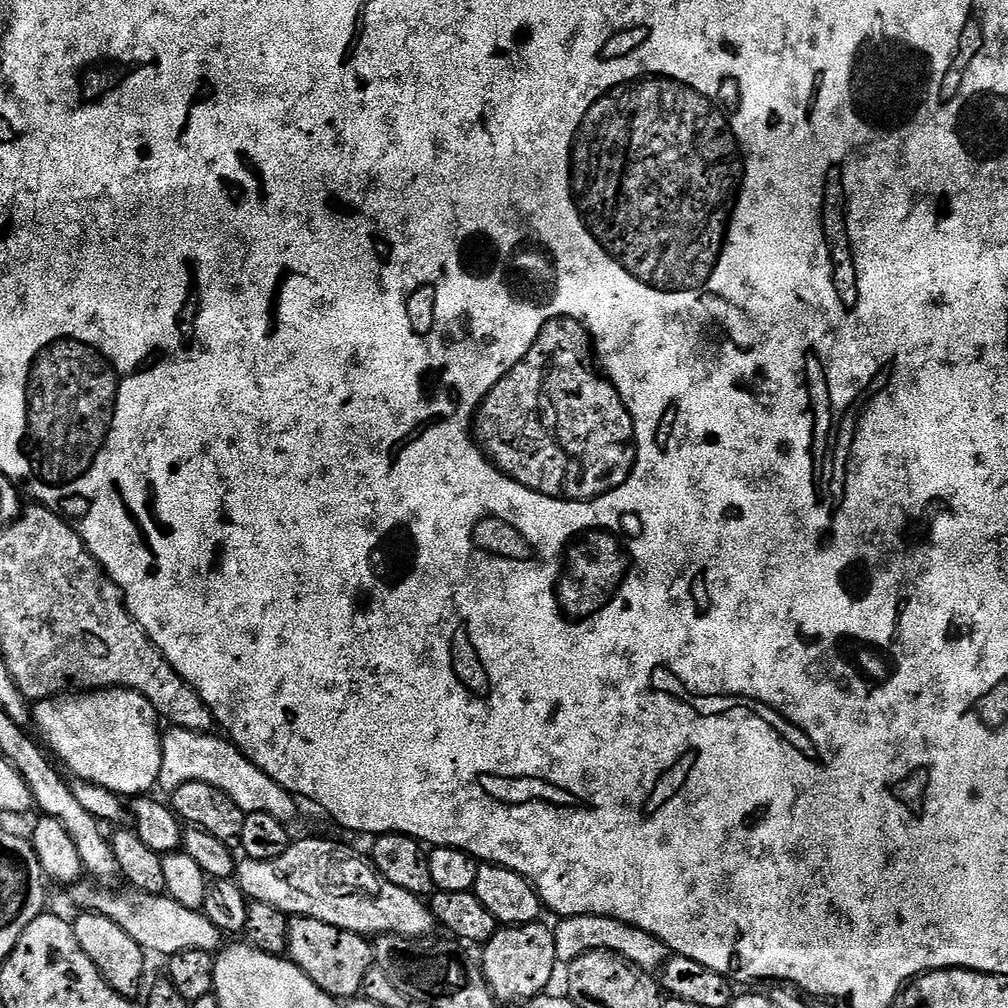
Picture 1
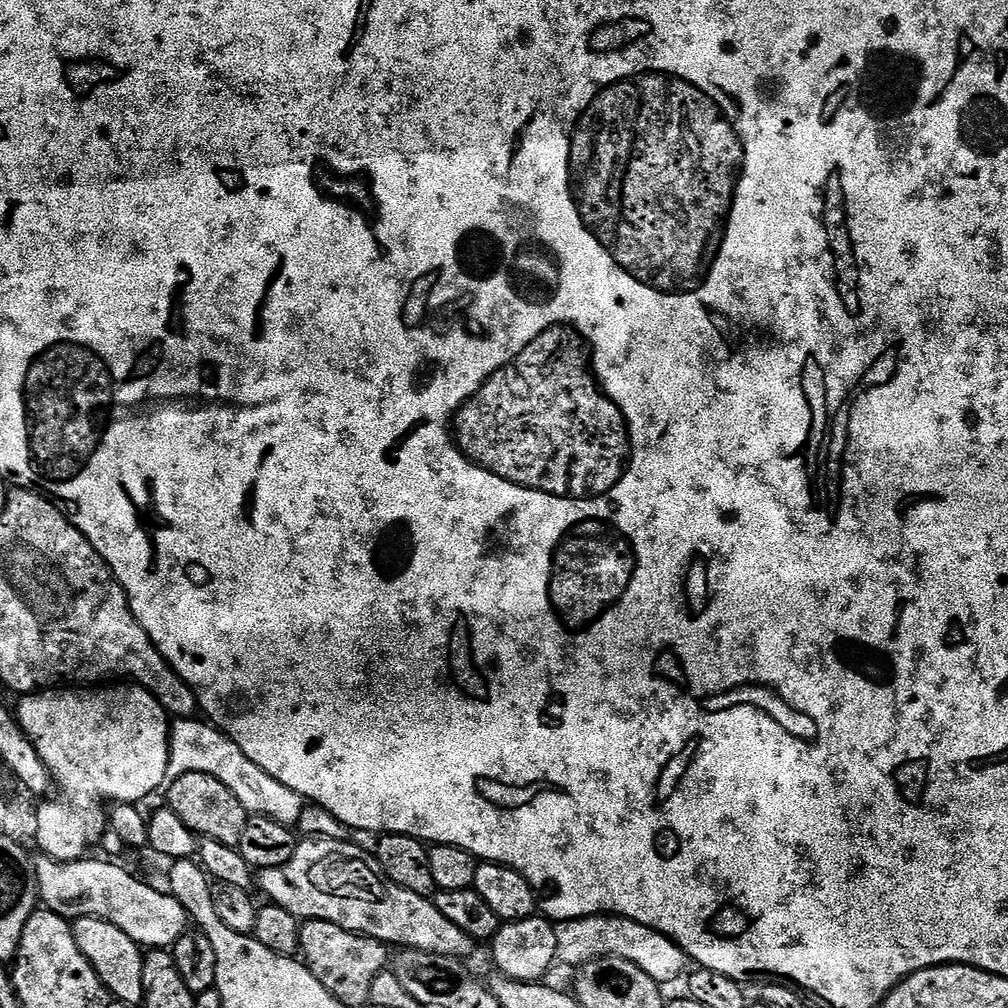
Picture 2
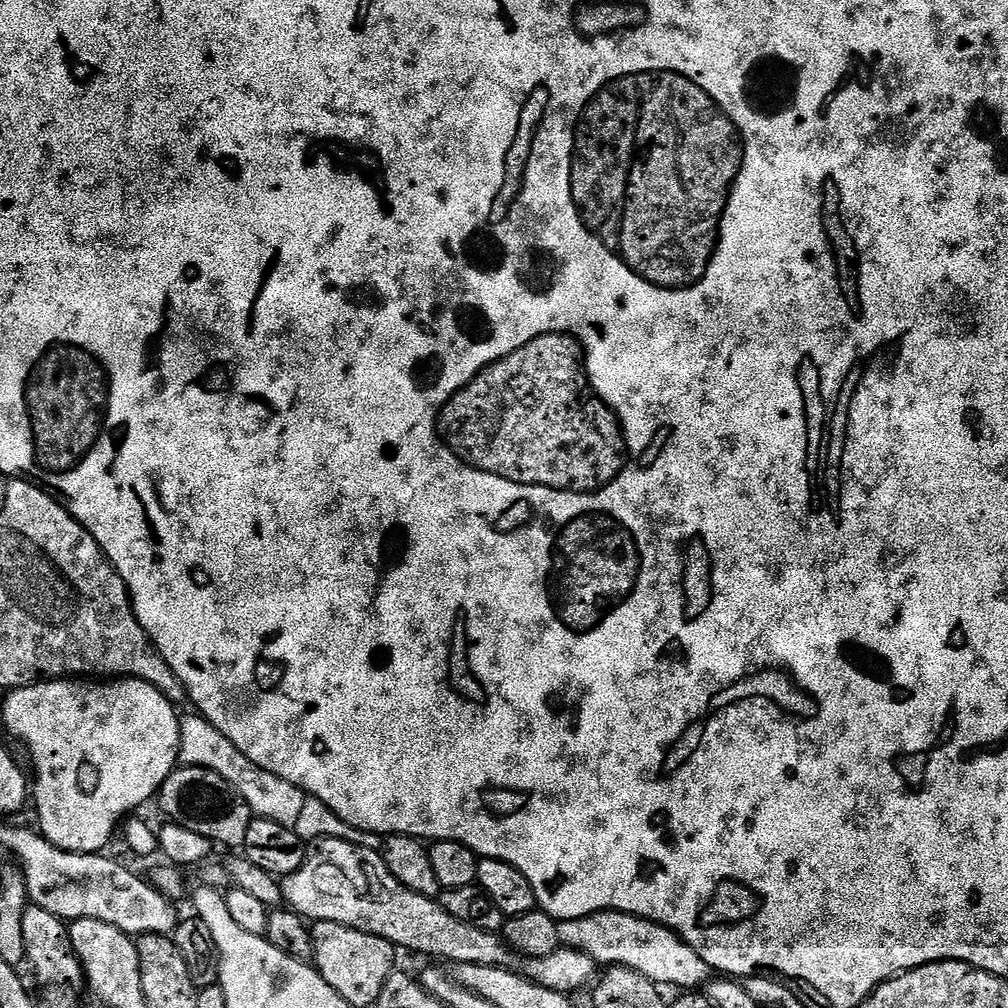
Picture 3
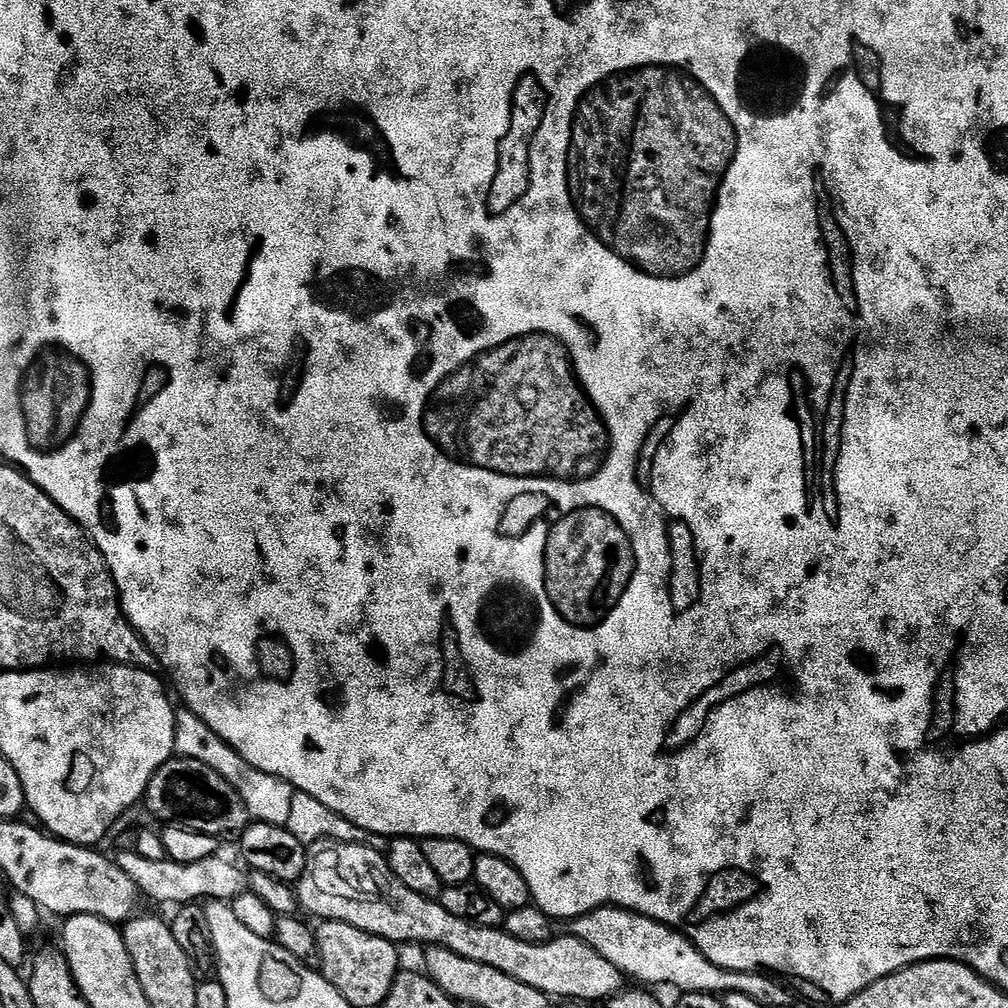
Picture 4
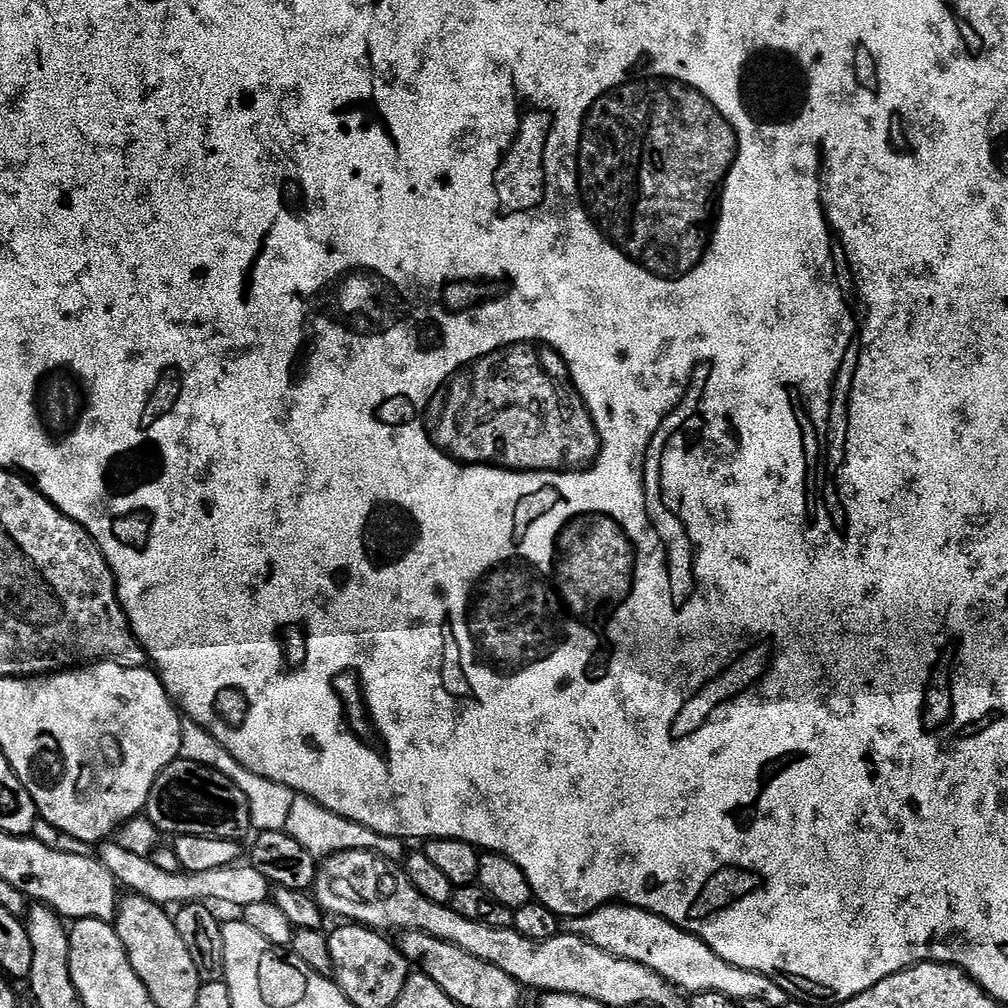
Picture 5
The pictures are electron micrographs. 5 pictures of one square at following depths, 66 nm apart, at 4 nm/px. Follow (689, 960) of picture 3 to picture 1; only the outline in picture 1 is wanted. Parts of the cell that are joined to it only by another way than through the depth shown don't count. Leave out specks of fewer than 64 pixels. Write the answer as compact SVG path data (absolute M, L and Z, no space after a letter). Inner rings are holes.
M565 916L554 928L556 959L567 966L587 952L613 952L638 966L643 972L659 973L670 959L668 947L654 934L638 930L633 924L615 920L612 916Z

